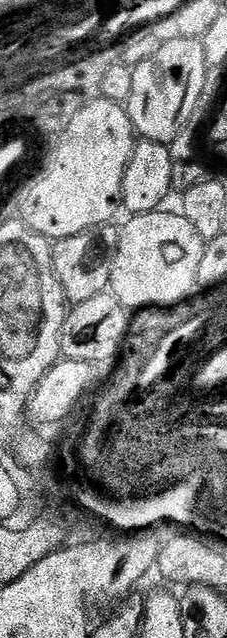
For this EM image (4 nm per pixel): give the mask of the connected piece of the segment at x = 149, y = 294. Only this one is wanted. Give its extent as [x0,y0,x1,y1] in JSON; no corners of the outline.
[110,211,204,311]

